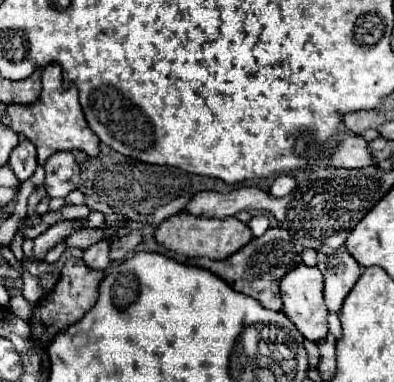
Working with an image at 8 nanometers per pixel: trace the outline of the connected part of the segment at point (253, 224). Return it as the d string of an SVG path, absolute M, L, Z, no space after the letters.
M255 214L255 216L251 218L251 222L249 222L249 228L251 228L251 232L253 232L255 236L261 236L261 234L269 228L269 218L263 216L263 214Z

